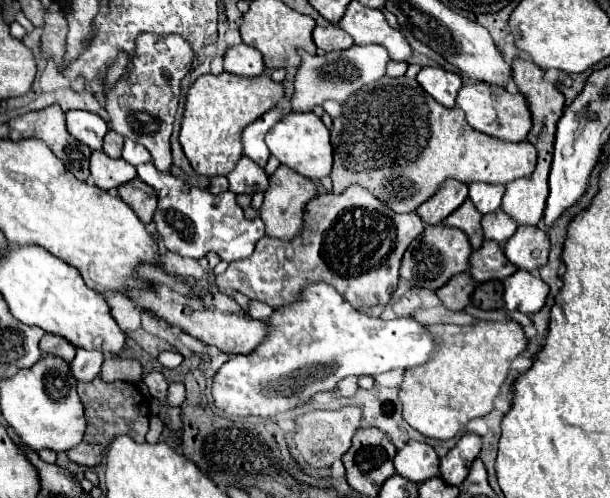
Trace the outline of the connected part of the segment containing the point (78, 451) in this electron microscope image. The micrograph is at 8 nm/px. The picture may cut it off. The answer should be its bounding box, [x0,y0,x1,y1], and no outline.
[66,376,150,468]

